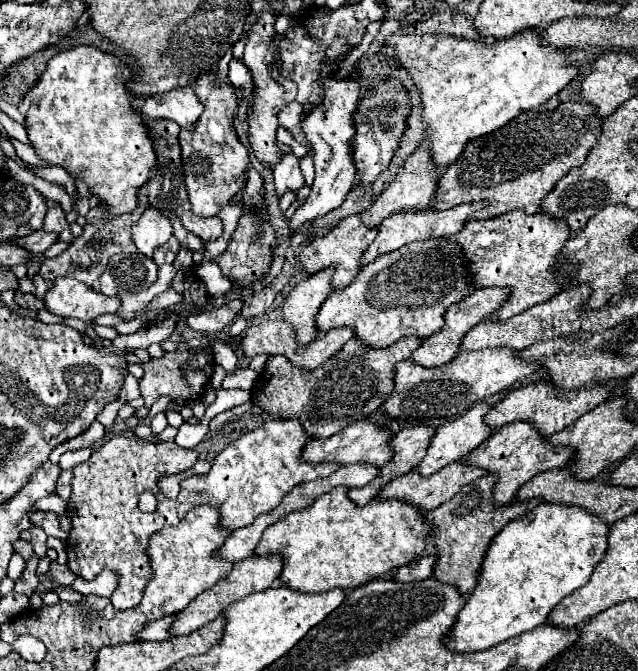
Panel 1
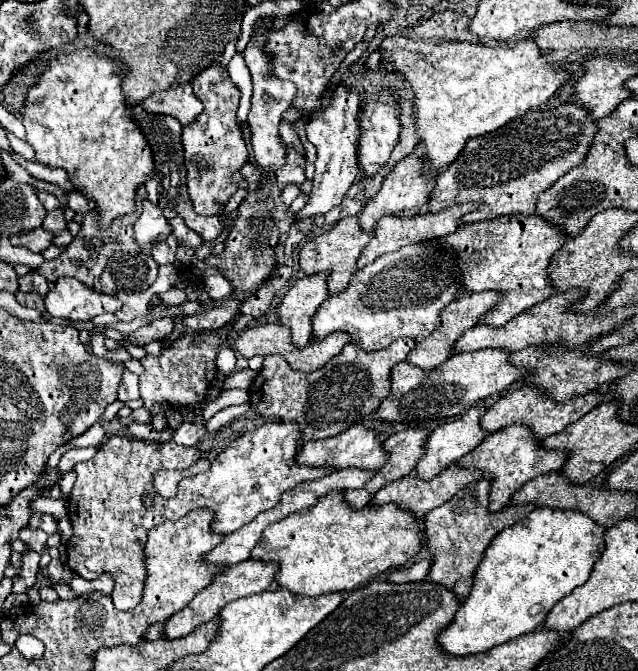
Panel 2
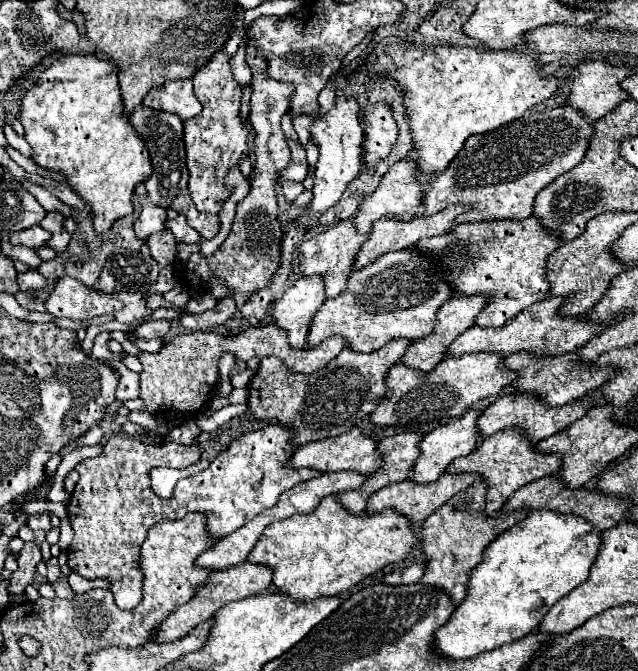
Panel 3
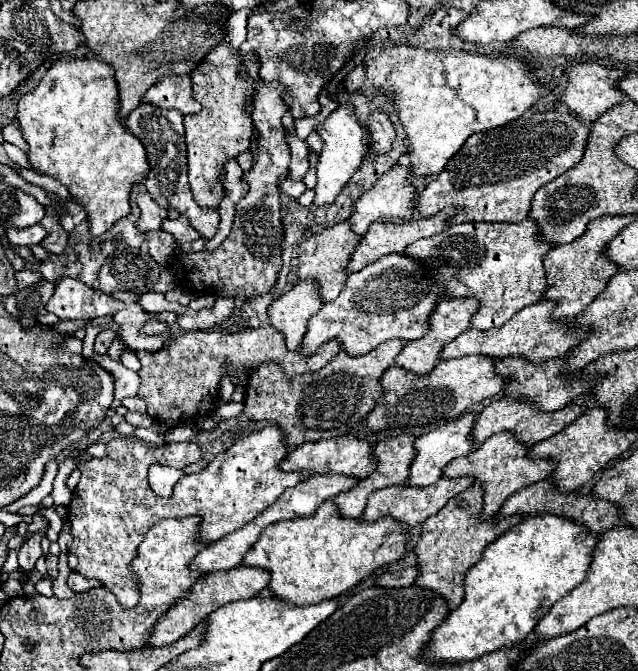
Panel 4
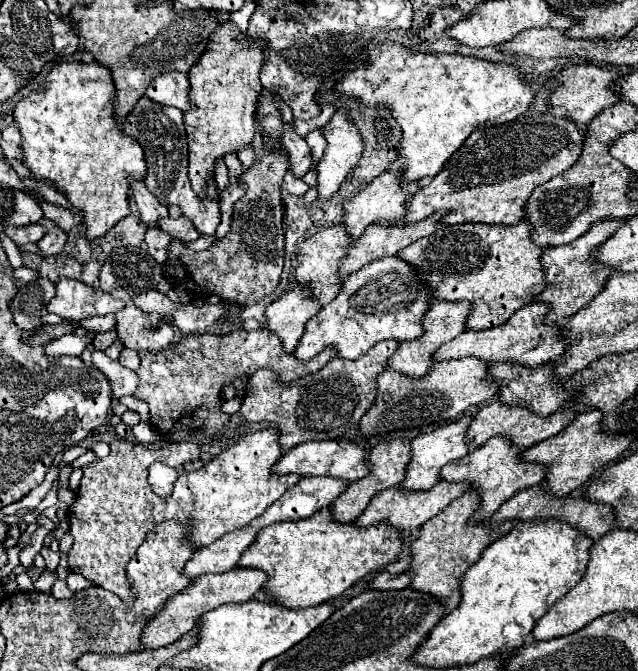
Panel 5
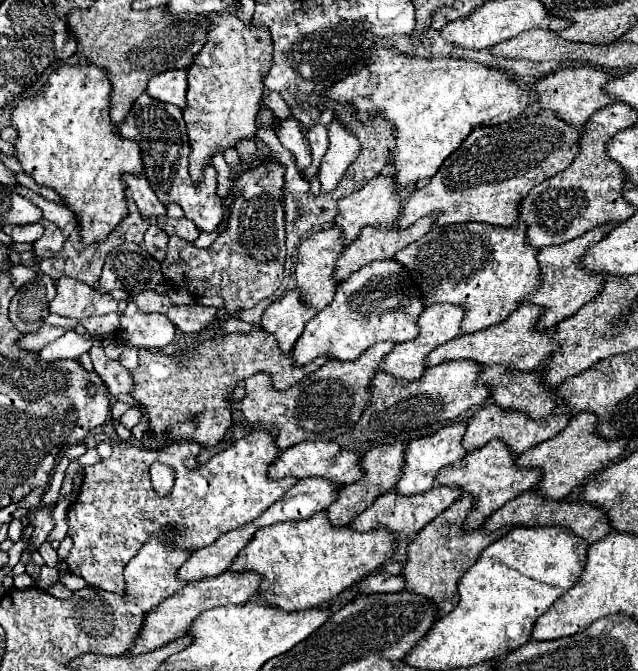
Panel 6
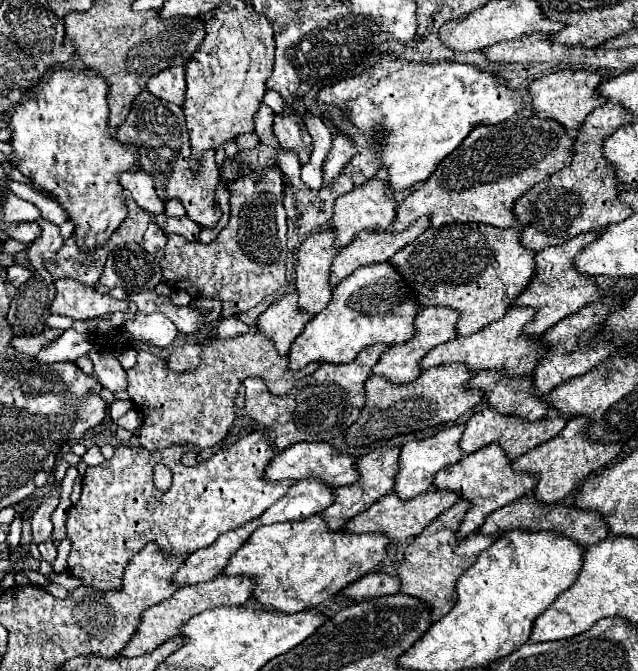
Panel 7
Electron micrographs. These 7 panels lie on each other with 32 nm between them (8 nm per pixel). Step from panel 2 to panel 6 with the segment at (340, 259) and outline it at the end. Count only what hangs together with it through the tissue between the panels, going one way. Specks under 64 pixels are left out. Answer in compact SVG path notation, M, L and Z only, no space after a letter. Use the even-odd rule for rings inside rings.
M332 226L332 228L312 234L298 248L294 248L286 254L288 266L292 264L290 268L294 270L297 286L300 286L300 290L304 292L304 300L308 304L316 306L318 310L326 308L326 304L332 302L332 298L334 298L334 292L338 286L338 280L334 280L334 266L336 266L336 260L340 258L340 252L344 252L344 248L346 248L346 244L344 244L344 238L340 236L340 228ZM296 254L298 254L298 258L296 258ZM300 258L302 258L304 266L300 266Z

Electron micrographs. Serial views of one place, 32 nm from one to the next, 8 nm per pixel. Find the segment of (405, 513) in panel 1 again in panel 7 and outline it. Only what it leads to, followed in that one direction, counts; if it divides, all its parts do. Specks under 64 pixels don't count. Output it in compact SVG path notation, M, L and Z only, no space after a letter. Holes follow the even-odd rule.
M310 516L300 522L280 522L258 528L250 540L230 558L222 574L250 576L256 580L254 598L268 610L286 614L316 608L340 590L372 572L388 556L388 536L378 532L348 534L332 532L322 516Z

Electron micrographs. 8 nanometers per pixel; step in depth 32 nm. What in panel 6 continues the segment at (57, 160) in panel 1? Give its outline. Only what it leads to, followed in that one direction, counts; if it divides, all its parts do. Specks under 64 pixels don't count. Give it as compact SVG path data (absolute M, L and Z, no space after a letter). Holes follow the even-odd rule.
M62 64L58 66L40 88L38 94L24 98L16 104L12 112L12 126L18 130L16 140L16 158L20 160L24 172L32 176L38 184L50 186L56 190L66 206L78 218L80 236L84 244L92 244L96 240L104 240L122 218L128 216L126 206L126 184L122 180L124 174L142 174L144 164L140 156L140 146L132 140L124 140L110 120L110 80L106 70L94 64Z

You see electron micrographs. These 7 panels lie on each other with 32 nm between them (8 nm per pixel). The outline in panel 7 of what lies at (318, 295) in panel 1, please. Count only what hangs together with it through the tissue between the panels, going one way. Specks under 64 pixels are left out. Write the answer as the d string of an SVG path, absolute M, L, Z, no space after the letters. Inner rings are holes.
M298 292L286 294L282 300L270 304L266 312L260 314L256 328L274 340L274 346L282 356L288 354L288 348L296 336L304 330L304 324L314 314L302 312L298 308Z

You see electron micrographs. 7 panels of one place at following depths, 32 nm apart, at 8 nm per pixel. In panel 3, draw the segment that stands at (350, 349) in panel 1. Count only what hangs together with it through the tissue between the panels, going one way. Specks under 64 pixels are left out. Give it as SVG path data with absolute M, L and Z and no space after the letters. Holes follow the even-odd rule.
M392 340L370 354L352 352L352 348L346 346L322 370L312 374L288 372L288 366L280 358L264 358L248 386L248 410L260 420L290 424L296 432L296 446L340 436L376 410L376 404L380 404L388 390L384 384L388 368L400 362L410 344L410 340Z

